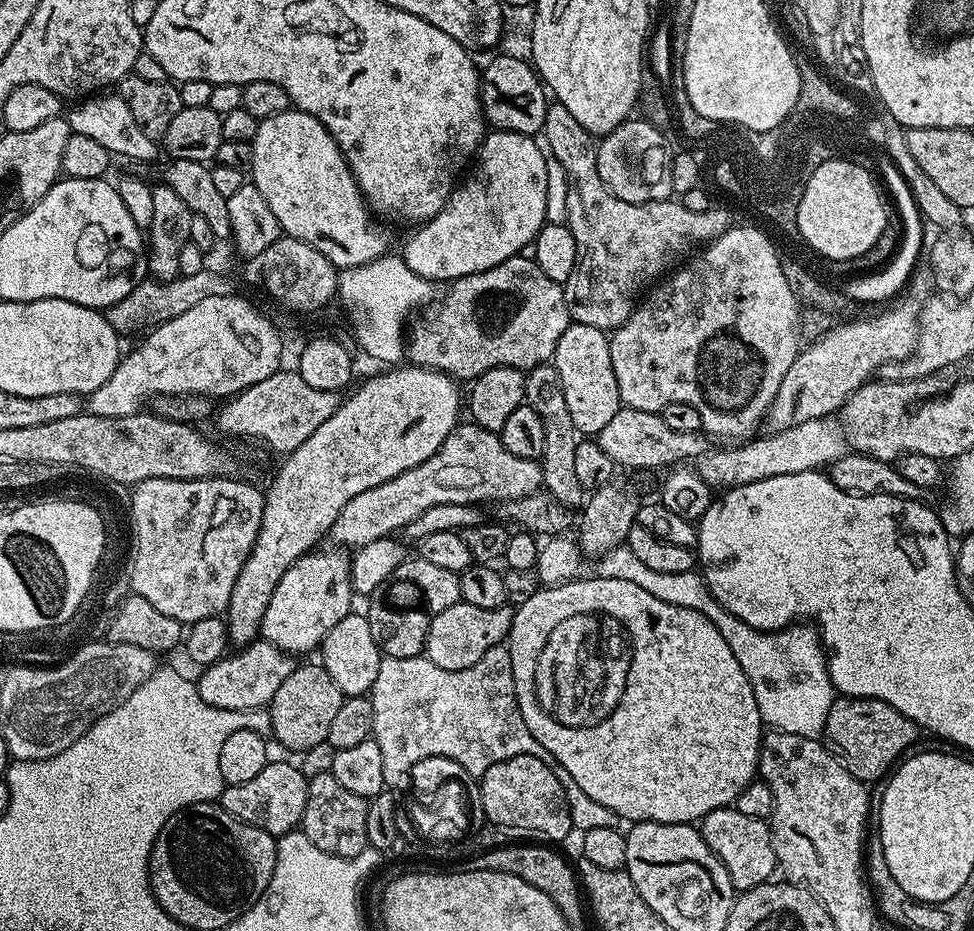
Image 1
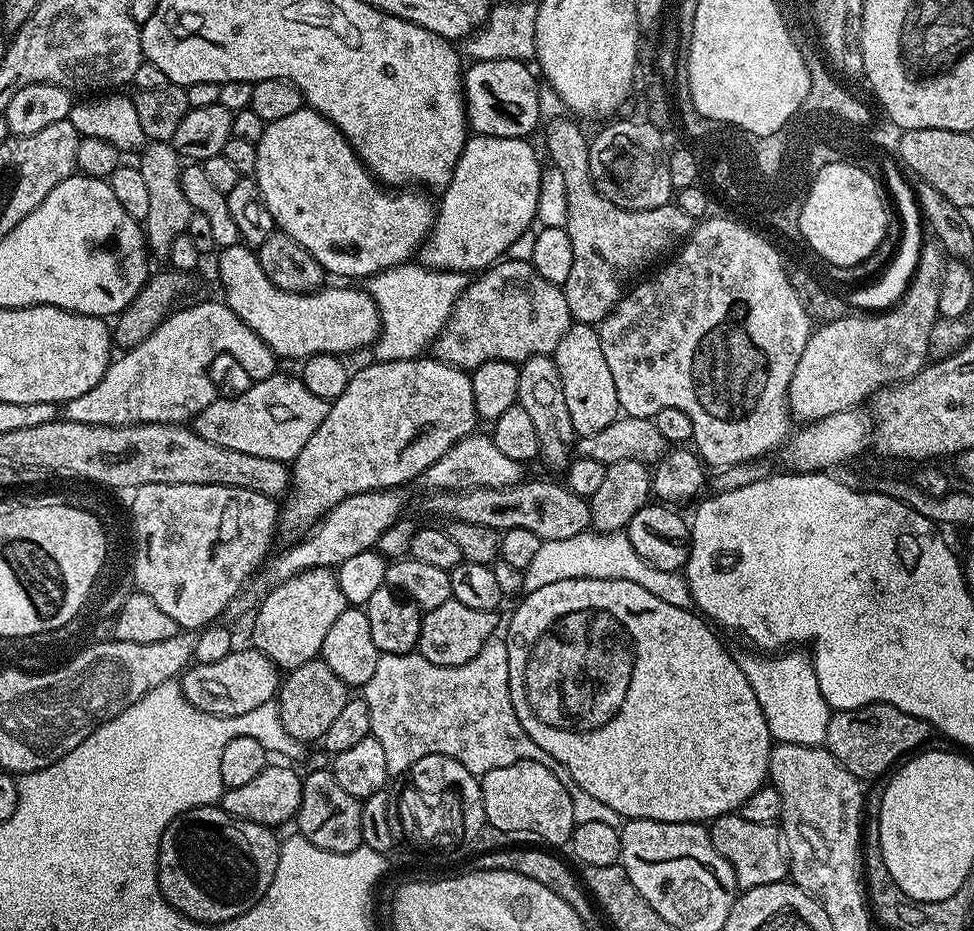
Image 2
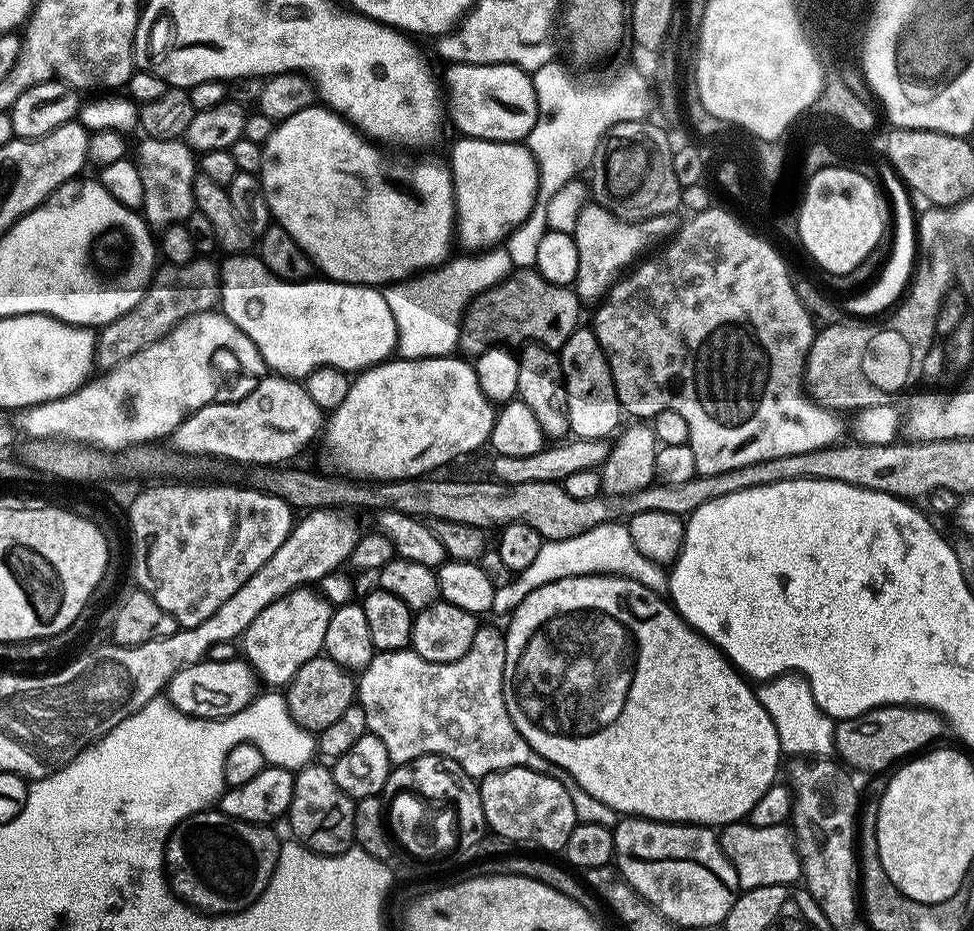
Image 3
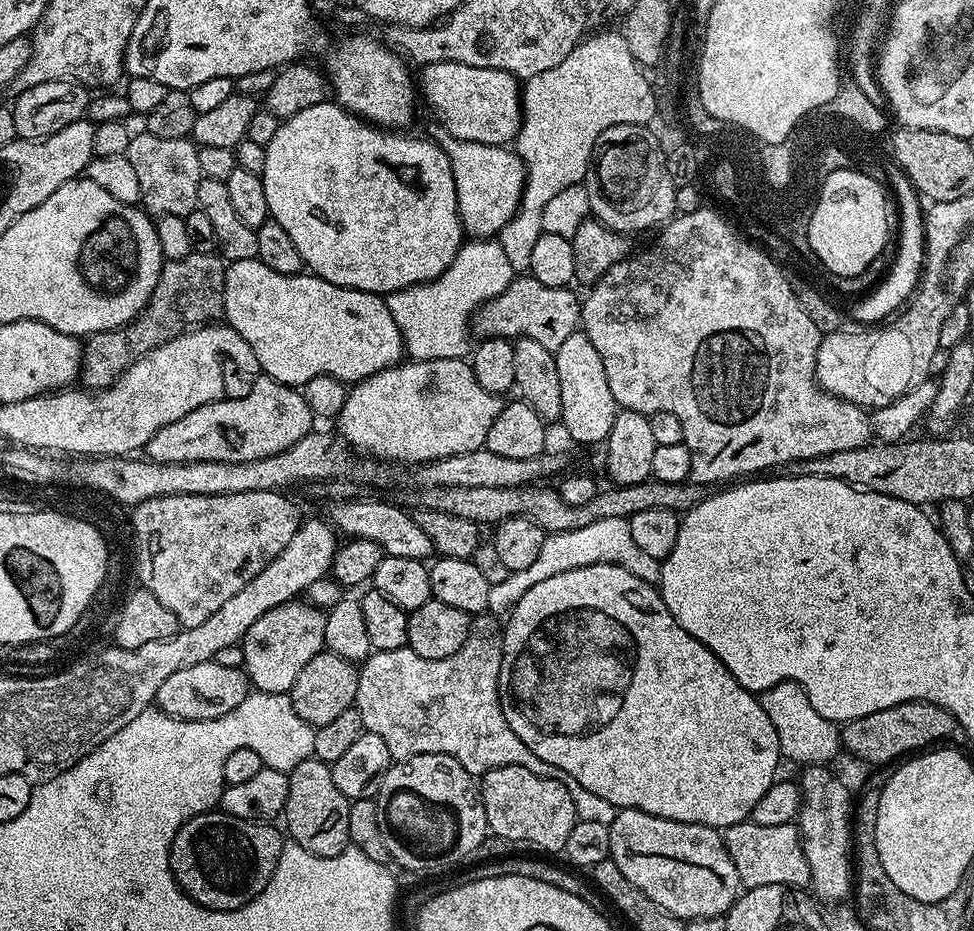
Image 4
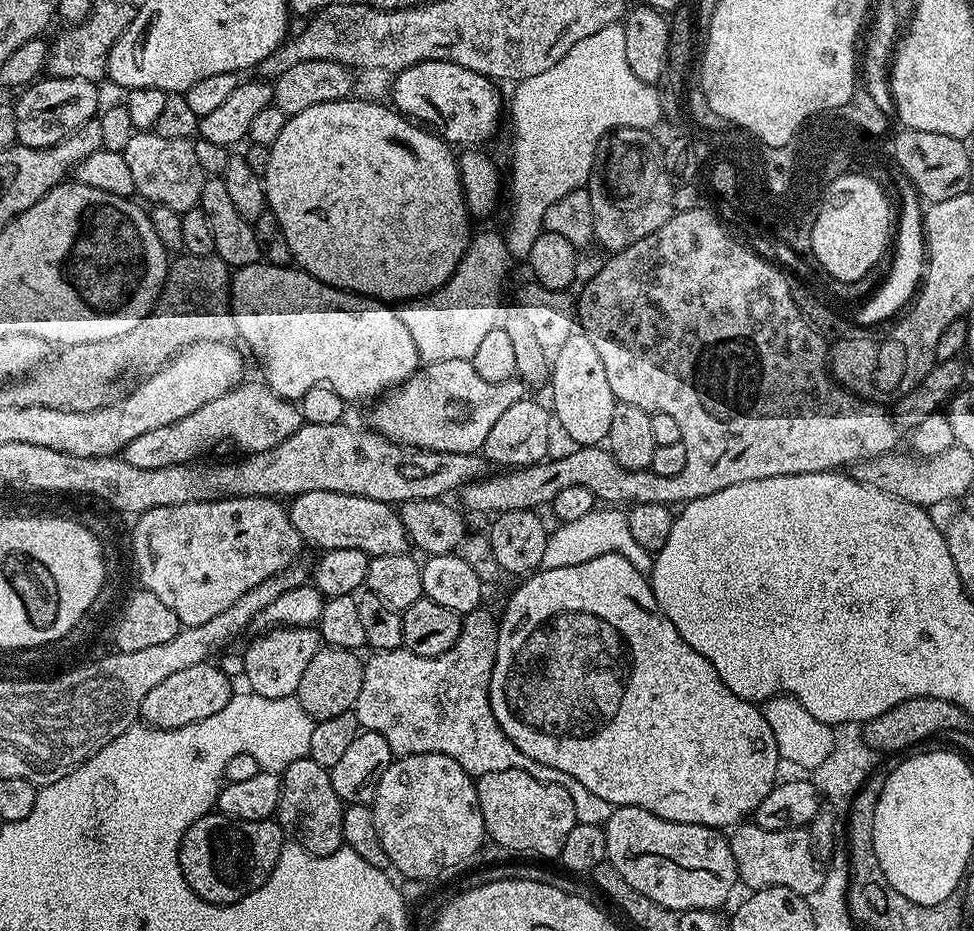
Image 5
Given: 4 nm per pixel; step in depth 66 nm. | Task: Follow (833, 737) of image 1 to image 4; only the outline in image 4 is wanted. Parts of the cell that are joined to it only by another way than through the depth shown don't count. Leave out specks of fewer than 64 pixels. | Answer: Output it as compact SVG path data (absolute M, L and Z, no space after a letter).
M911 700L905 704L890 706L886 710L878 710L874 714L866 714L857 720L847 721L842 728L842 744L868 764L888 764L891 760L899 761L909 754L931 749L947 741L944 739L952 731L955 733L957 728L956 719L945 708L928 704L925 700Z

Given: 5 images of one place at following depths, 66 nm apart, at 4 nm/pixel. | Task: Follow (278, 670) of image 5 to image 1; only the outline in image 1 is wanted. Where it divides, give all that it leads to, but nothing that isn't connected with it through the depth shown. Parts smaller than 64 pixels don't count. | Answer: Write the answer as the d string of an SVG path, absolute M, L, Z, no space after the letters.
M313 550L306 556L300 556L286 570L286 574L282 574L270 598L270 606L266 606L266 614L260 620L260 636L274 646L278 646L283 652L289 654L315 653L326 638L326 634L330 634L330 629L338 622L342 622L342 618L346 618L349 612L353 611L352 562L349 553L344 550L320 551Z

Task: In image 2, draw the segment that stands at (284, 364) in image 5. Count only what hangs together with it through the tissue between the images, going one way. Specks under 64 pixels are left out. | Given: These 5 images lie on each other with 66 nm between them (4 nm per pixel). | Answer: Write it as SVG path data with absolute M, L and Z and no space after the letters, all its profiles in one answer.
M243 243L219 249L218 255L220 261L216 264L216 272L220 275L221 286L224 287L223 303L227 304L230 310L234 310L234 314L238 314L238 318L242 318L242 322L246 322L246 326L250 326L250 330L254 330L254 334L258 334L258 338L266 342L266 346L270 346L270 350L277 358L284 356L307 358L317 356L320 352L345 354L344 352L352 352L355 348L364 348L367 344L368 347L375 345L376 338L380 334L380 315L367 291L324 286L315 292L287 292L274 286L274 282L266 278L259 255Z

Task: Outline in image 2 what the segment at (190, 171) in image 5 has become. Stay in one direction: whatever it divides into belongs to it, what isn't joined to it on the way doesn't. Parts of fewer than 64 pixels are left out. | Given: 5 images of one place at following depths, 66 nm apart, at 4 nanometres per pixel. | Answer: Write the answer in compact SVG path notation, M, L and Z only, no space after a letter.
M152 142L139 153L138 167L143 180L146 181L150 211L142 221L144 239L149 253L153 257L166 258L170 254L170 246L174 238L185 235L190 226L193 208L186 202L186 194L182 194L180 169L182 158L168 142Z

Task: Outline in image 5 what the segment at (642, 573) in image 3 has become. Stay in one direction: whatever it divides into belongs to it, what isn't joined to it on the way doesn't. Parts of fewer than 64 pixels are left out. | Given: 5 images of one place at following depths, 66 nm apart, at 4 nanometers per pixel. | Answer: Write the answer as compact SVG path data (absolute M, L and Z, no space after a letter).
M600 506L596 510L600 516L586 514L586 518L578 518L578 522L557 523L556 528L549 531L546 554L542 554L543 567L578 566L578 562L590 562L590 558L602 558L602 554L622 554L622 558L626 558L626 562L639 572L651 573L653 553L640 552L638 541L634 534L630 534L627 515L612 506Z

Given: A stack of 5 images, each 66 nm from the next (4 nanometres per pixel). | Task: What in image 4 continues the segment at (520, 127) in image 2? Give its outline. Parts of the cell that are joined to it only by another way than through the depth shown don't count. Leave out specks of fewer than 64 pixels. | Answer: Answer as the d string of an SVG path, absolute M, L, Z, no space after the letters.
M442 60L439 64L423 65L418 84L422 89L422 96L436 107L440 120L446 131L452 135L453 141L482 142L483 144L498 144L508 146L516 139L520 126L524 123L524 105L522 103L522 84L517 77L502 70L489 68L475 68L458 62Z

